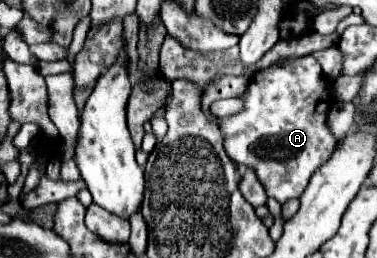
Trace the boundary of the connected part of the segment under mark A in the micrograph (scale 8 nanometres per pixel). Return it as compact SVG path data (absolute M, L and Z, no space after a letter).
M312 56L286 62L286 66L268 66L258 70L242 94L244 112L222 118L226 136L224 148L240 166L252 166L266 188L266 194L278 202L300 198L310 176L330 158L336 138L328 128L332 108L332 86L320 64Z

